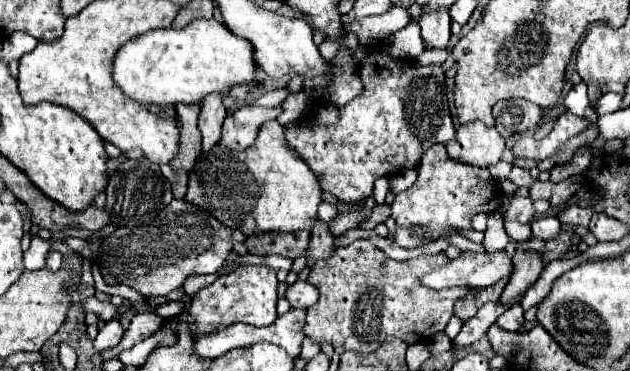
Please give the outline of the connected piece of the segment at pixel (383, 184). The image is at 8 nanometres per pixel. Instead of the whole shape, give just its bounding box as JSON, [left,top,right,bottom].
[373,176,389,204]

